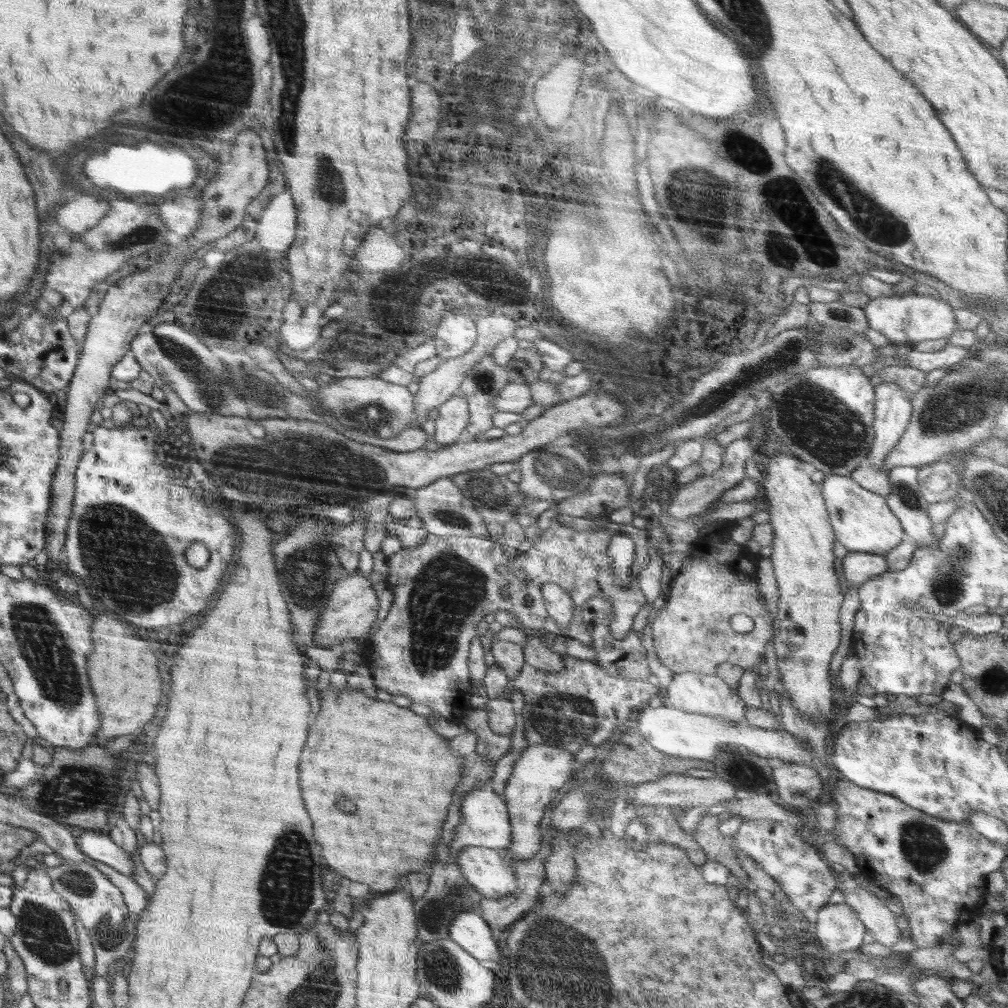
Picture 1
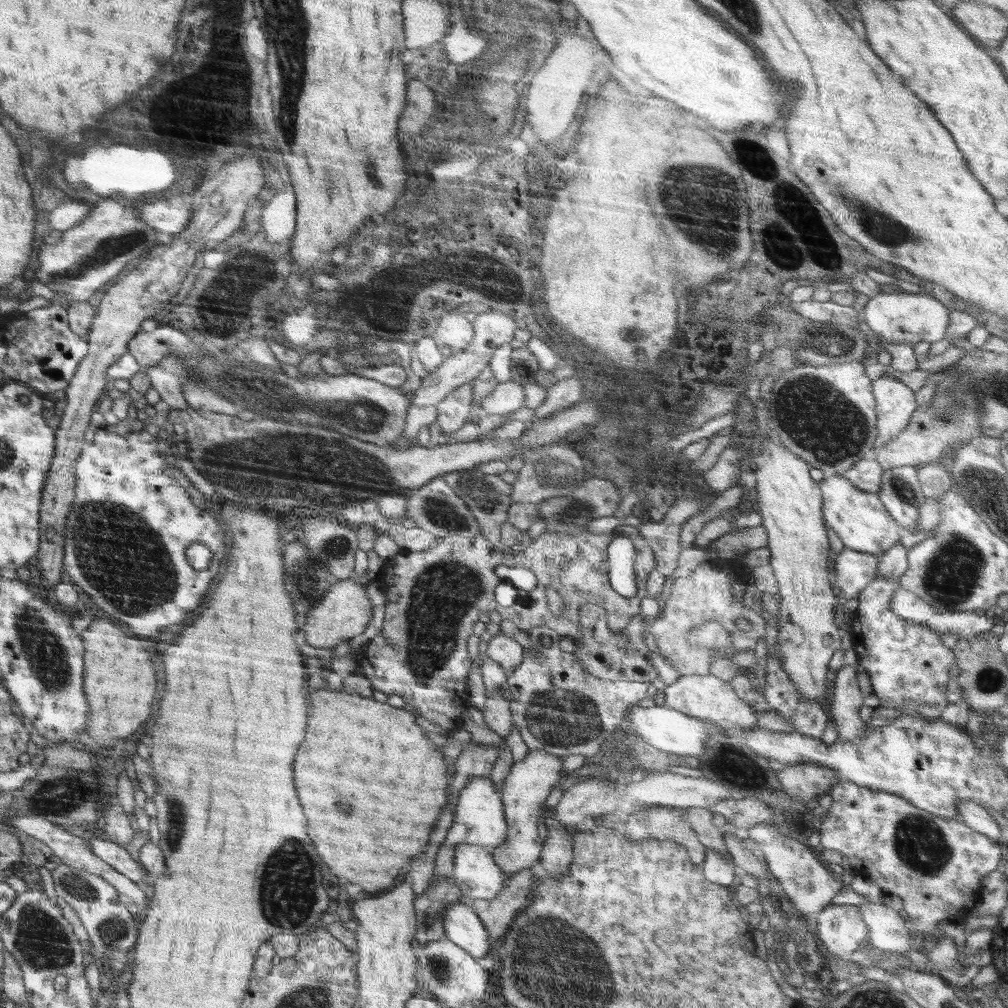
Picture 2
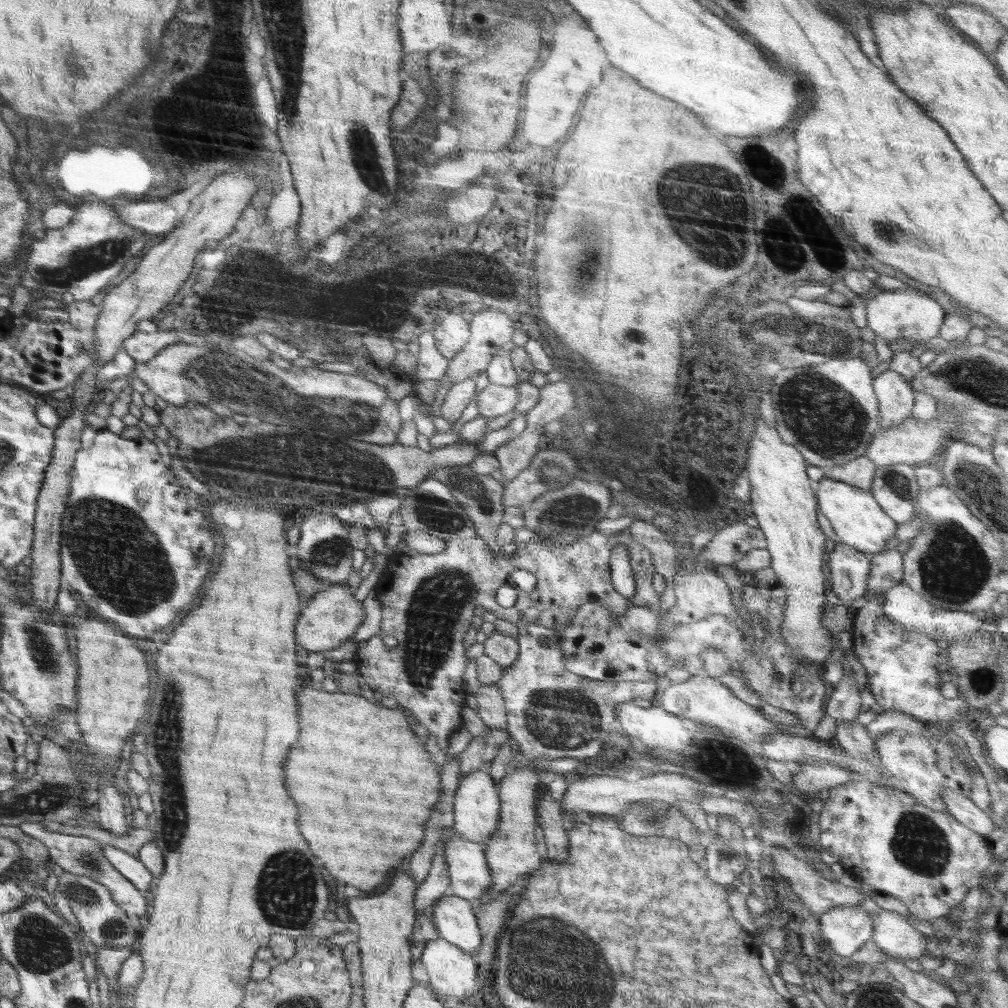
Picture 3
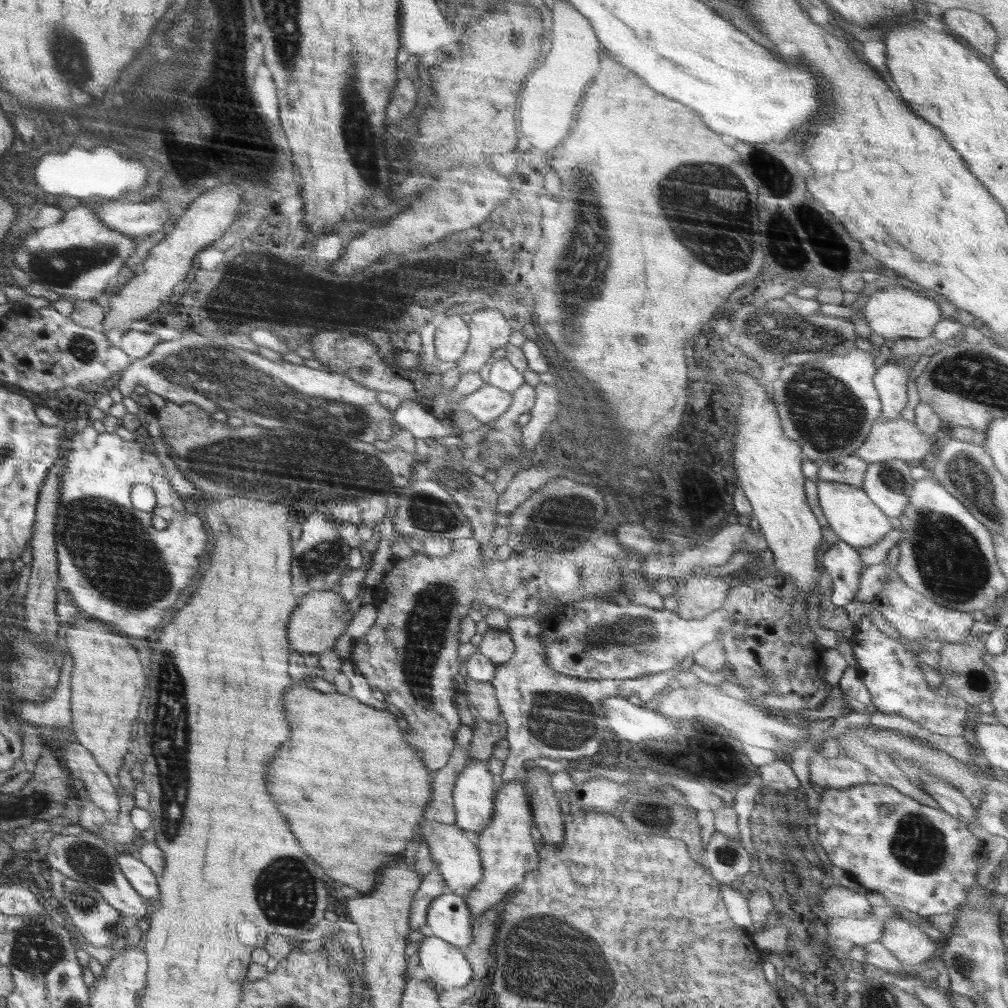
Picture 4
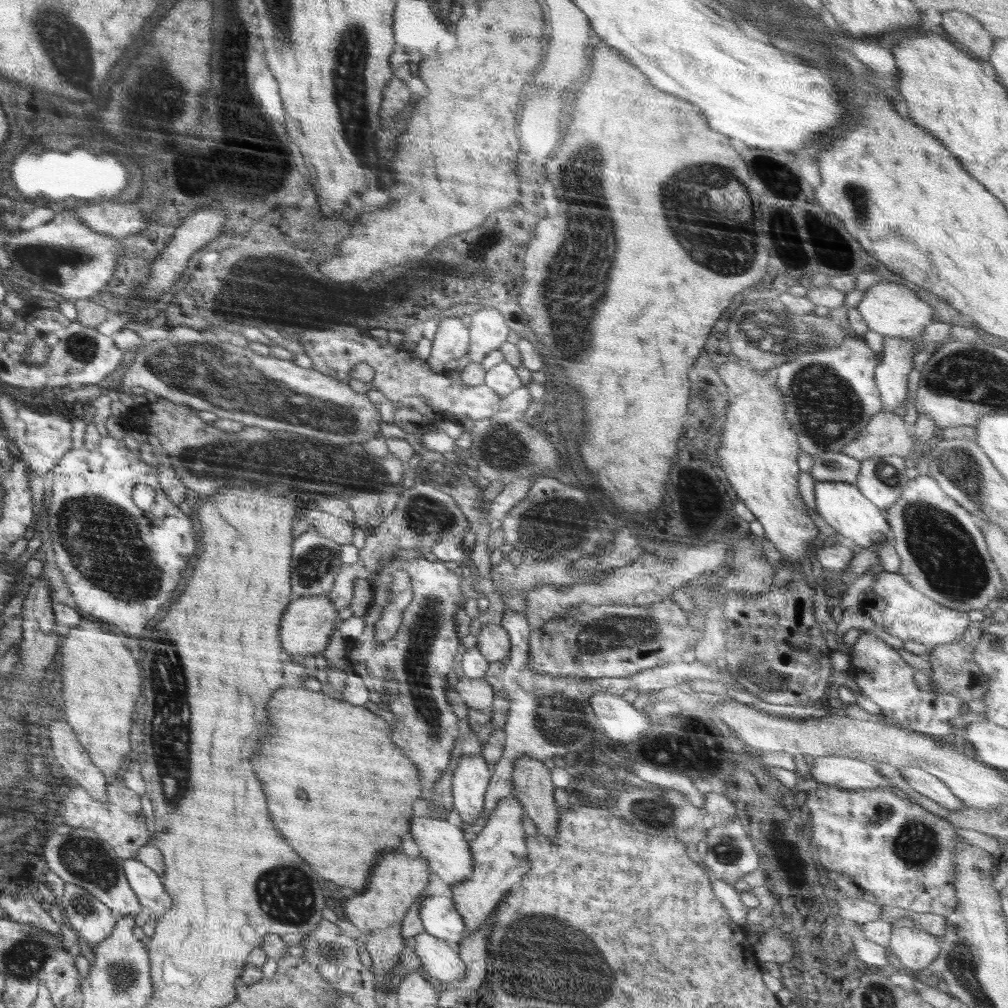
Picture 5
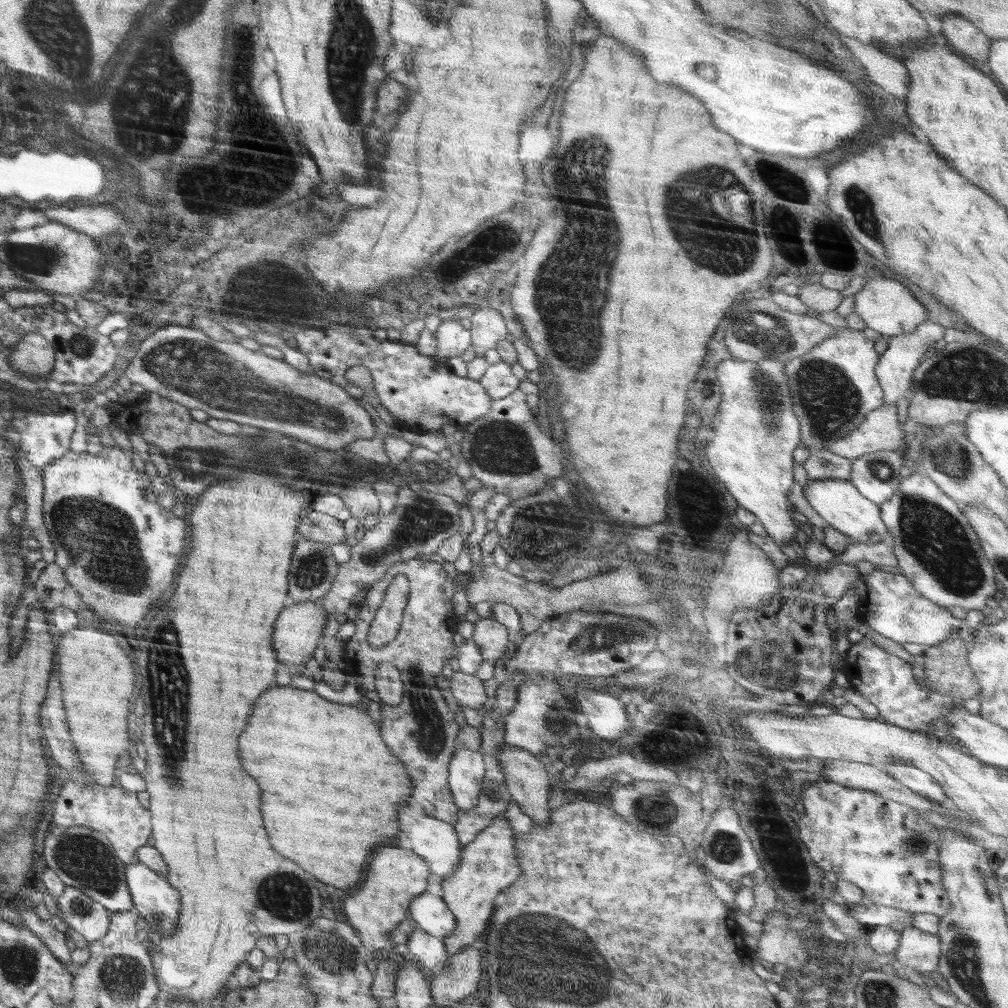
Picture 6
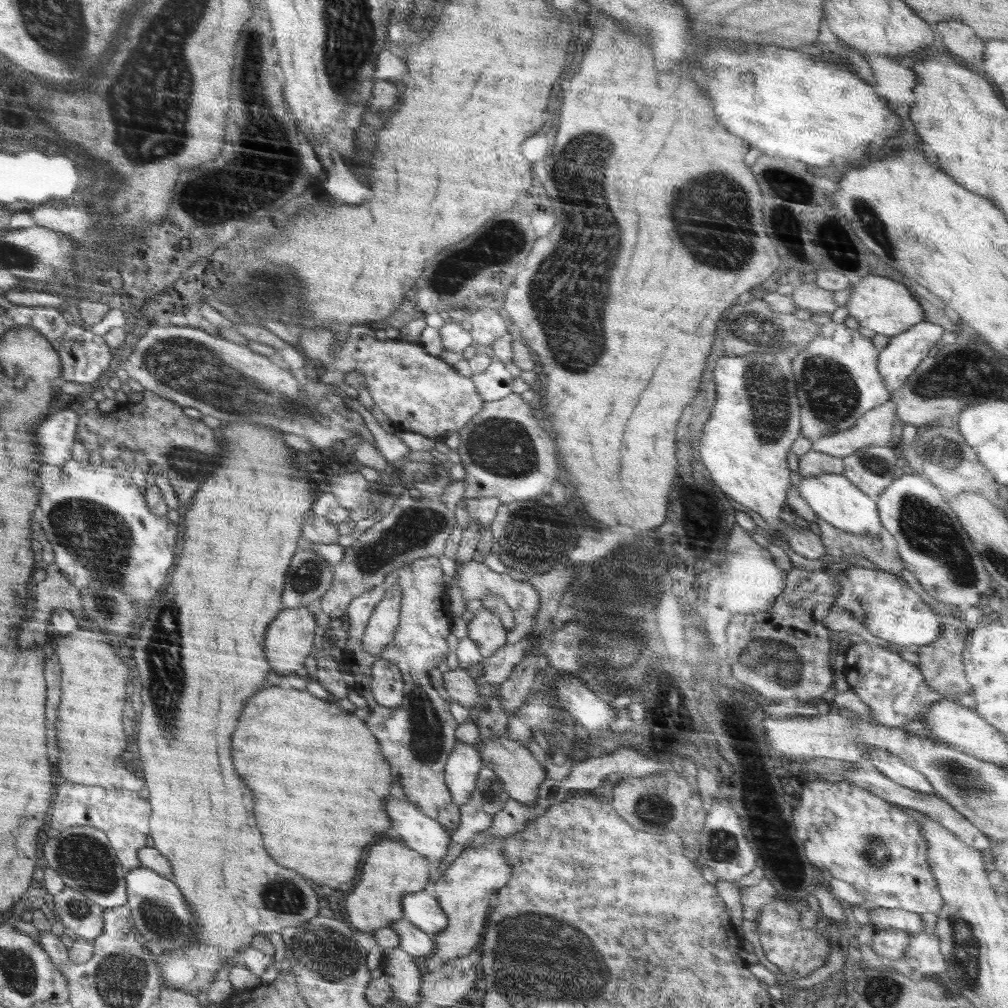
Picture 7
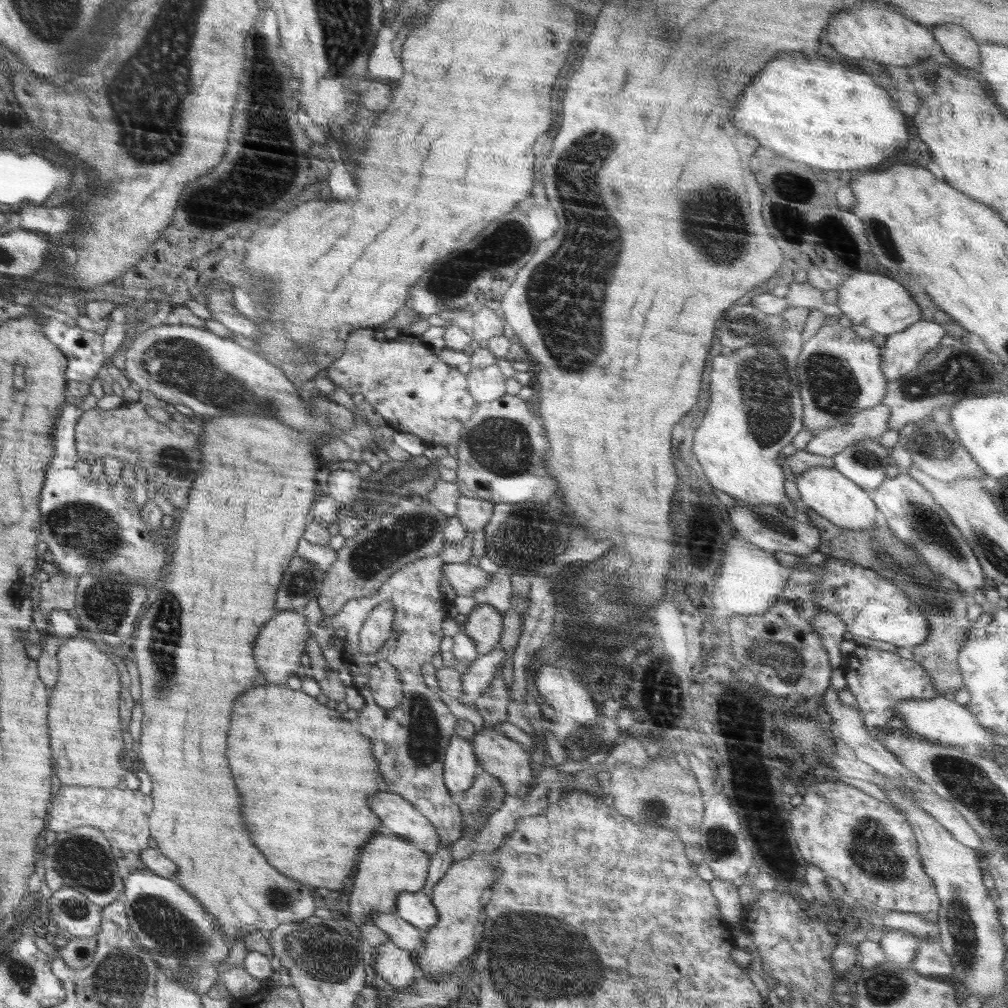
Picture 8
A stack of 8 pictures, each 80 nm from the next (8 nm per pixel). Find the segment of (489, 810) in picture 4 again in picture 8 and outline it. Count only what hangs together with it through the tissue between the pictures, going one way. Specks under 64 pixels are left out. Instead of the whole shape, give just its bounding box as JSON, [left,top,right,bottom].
[443,734,481,800]

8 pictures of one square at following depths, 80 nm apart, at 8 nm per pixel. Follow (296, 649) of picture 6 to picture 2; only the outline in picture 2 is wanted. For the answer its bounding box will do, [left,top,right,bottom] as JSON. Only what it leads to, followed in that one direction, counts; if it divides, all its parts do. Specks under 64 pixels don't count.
[300,575,372,650]

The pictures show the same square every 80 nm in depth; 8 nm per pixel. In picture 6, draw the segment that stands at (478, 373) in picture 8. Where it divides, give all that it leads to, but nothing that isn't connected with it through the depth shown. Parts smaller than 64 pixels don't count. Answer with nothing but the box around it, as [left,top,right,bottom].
[477,361,520,400]

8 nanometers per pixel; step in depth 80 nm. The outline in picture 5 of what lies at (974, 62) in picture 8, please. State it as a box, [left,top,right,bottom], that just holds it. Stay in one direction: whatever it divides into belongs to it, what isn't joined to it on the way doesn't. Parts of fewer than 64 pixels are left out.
[941,10,994,58]

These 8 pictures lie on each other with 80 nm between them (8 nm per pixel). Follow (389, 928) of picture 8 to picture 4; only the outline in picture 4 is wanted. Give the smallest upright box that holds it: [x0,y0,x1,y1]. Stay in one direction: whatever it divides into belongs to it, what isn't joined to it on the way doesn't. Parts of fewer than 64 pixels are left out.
[419,935,472,989]

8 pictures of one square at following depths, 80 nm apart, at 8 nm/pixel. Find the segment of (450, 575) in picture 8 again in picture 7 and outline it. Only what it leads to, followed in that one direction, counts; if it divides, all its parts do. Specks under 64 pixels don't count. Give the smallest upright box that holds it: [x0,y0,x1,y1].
[455,560,539,644]

